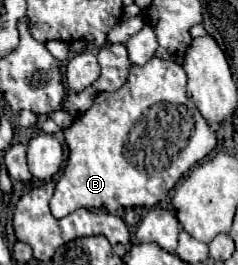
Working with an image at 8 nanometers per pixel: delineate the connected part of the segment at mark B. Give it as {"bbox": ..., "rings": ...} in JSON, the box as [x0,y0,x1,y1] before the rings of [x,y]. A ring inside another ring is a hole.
{"bbox":[51,56,217,218],"rings":[[[153,56],[145,66],[131,66],[127,82],[117,92],[97,94],[91,108],[63,130],[69,156],[51,198],[51,214],[55,218],[63,218],[79,208],[115,214],[119,208],[151,208],[159,204],[169,190],[217,146],[215,132],[211,132],[205,118],[197,112],[197,108],[193,108],[193,102],[185,94],[185,84],[187,76],[183,66]]]}

